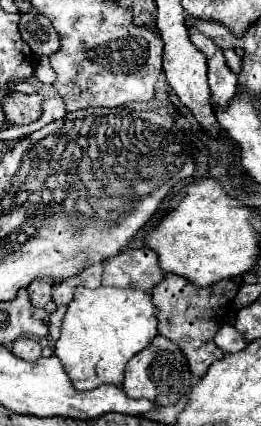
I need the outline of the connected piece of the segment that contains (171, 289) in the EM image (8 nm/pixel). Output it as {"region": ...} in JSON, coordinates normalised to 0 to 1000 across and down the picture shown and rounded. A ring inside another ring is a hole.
{"region":[[[628,641],[628,655],[582,678],[582,707],[605,721],[605,782],[667,800],[705,824],[728,871],[759,885],[782,885],[797,862],[858,838],[858,829],[820,805],[820,786],[851,768],[874,716],[904,688],[912,669],[889,655],[843,660],[812,674],[751,674],[720,655],[659,641]]]}

